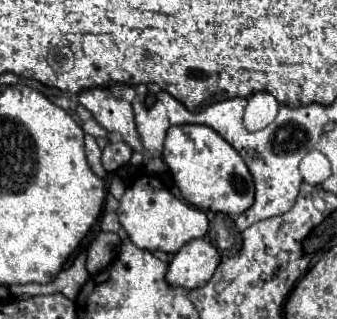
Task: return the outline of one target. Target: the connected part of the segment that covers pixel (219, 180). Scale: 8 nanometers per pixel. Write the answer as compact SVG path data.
M174 125L166 131L162 161L168 165L182 197L204 211L240 215L254 203L252 175L238 151L206 125Z

